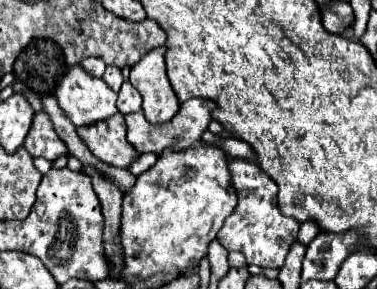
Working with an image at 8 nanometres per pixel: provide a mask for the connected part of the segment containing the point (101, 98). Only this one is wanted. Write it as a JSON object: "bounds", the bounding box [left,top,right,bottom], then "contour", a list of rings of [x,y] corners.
{"bounds":[55,65,117,127],"contour":[[[81,65],[67,69],[65,77],[61,77],[61,81],[57,83],[55,95],[59,107],[75,127],[97,123],[117,113],[117,93],[109,89],[103,79],[85,73]]]}

